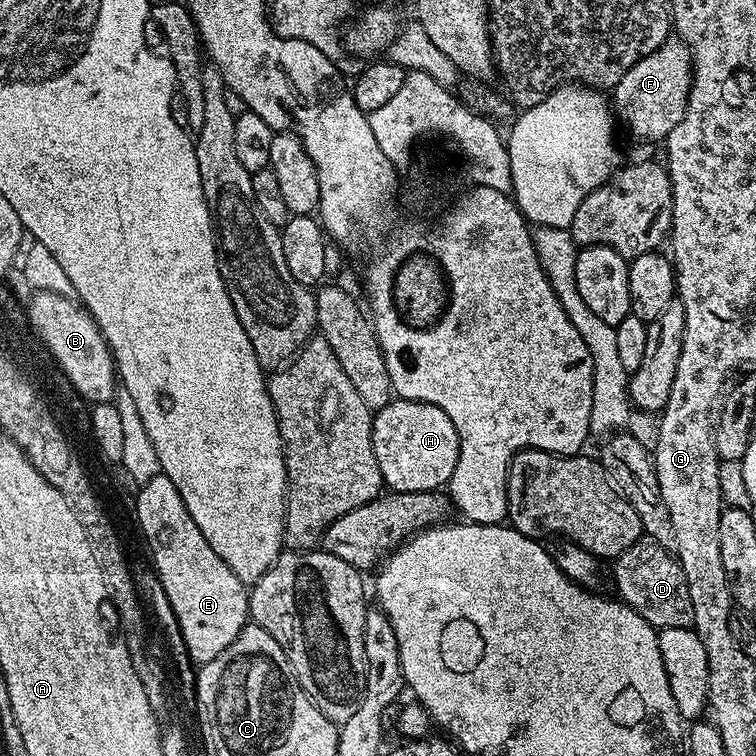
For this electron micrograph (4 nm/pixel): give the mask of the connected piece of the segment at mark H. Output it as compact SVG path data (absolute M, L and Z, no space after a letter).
M393 398L386 406L375 409L372 417L372 449L374 458L378 458L378 470L382 470L385 489L394 492L435 492L447 485L458 466L460 439L446 410L438 410L438 406L412 399Z

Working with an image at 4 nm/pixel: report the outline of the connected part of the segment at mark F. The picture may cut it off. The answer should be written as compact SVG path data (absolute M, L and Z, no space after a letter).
M670 38L654 54L634 62L626 74L622 74L620 83L611 93L614 116L620 120L640 140L663 141L682 122L686 110L688 91L692 89L692 54L684 41Z

